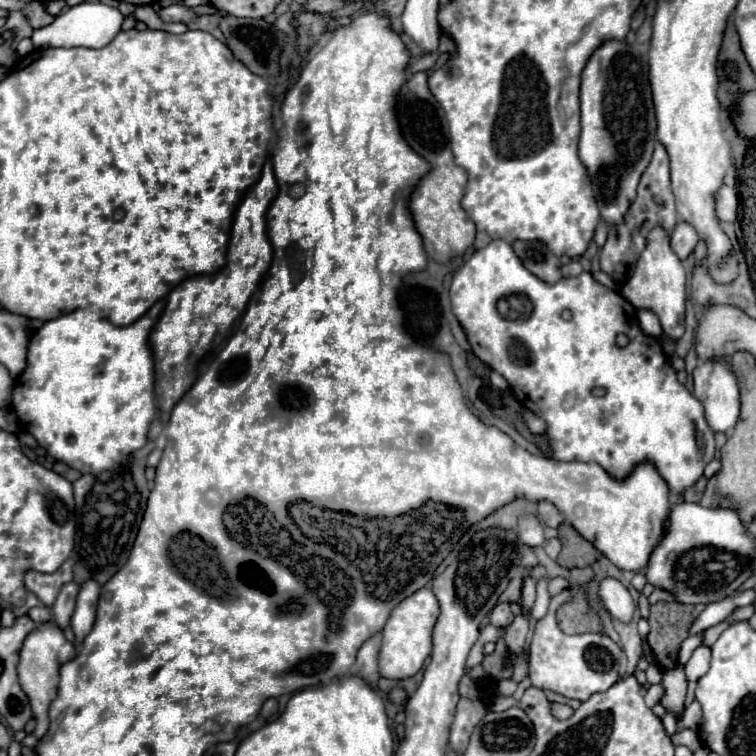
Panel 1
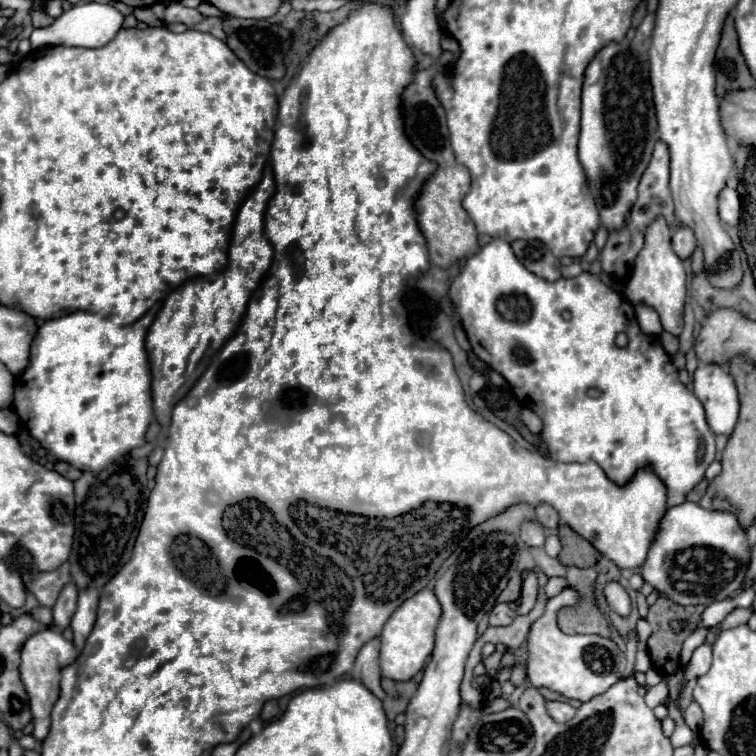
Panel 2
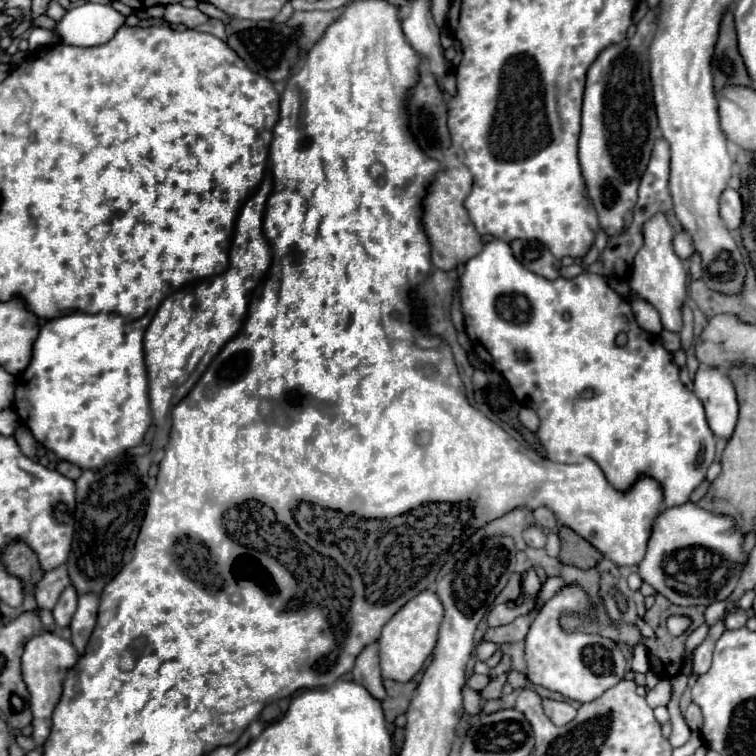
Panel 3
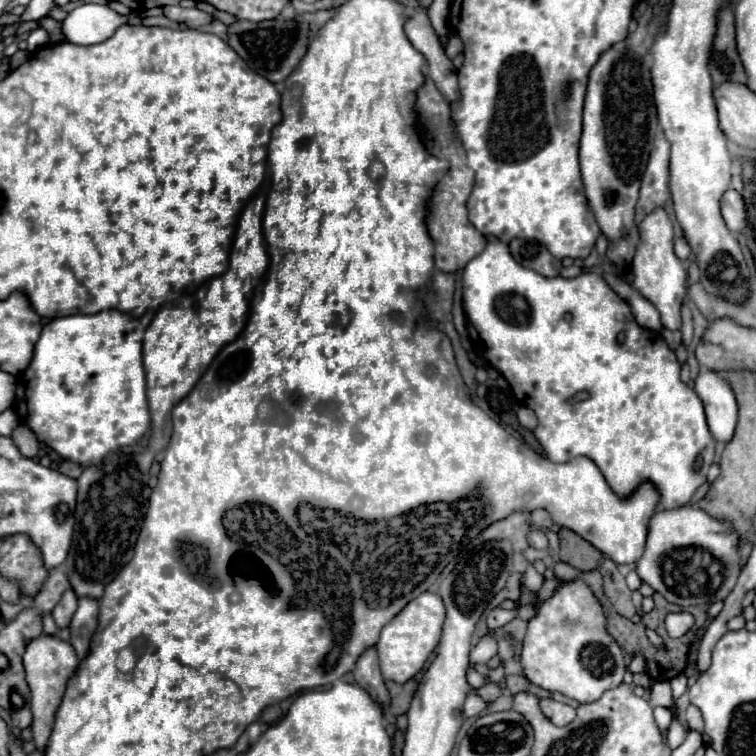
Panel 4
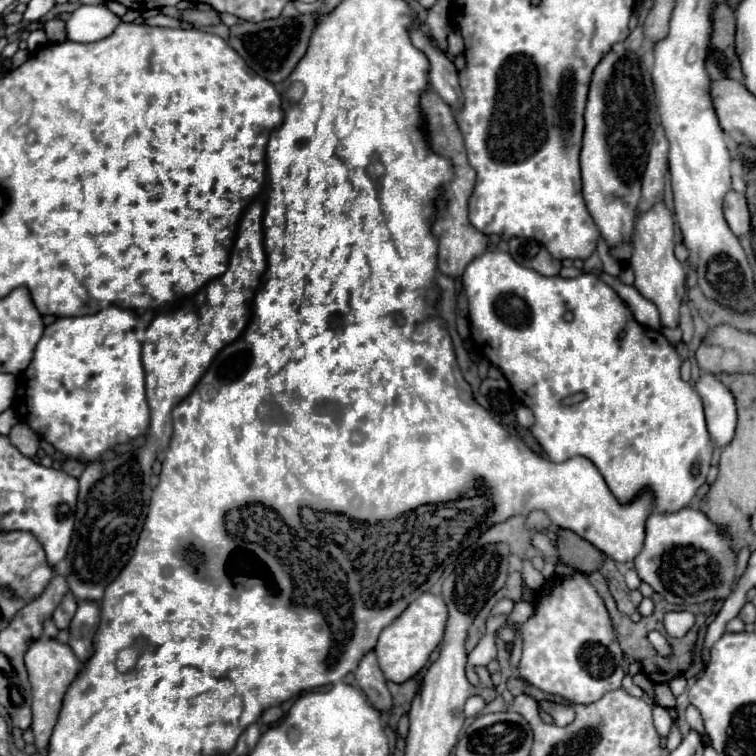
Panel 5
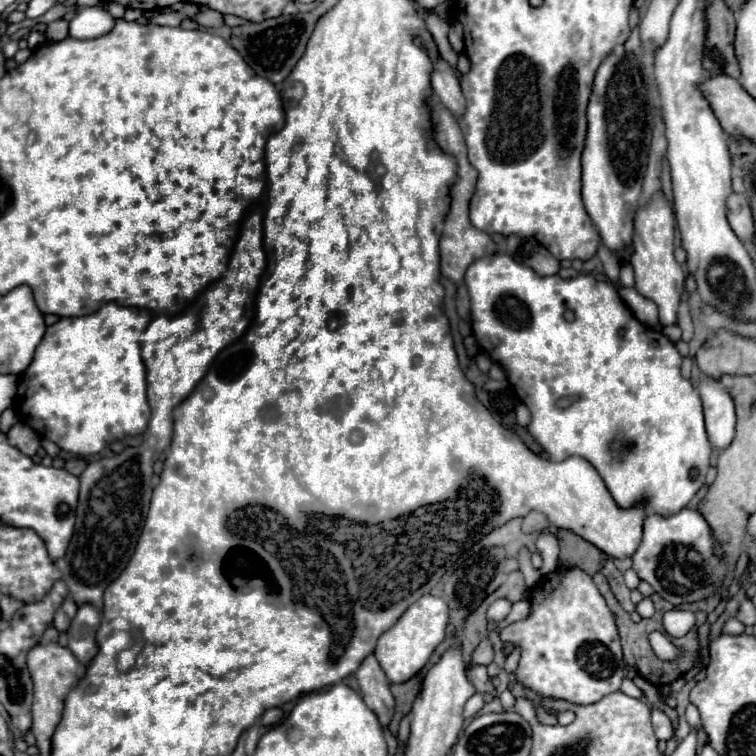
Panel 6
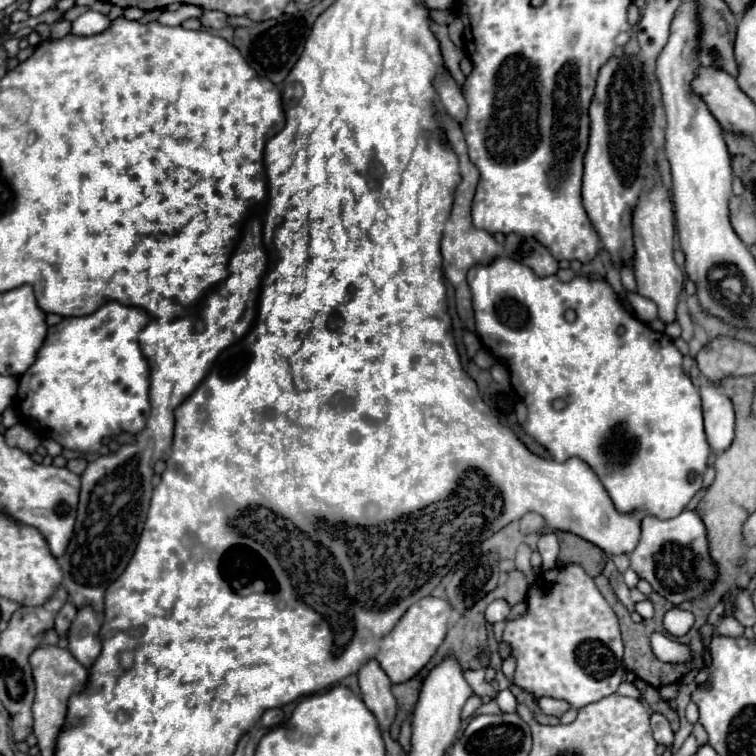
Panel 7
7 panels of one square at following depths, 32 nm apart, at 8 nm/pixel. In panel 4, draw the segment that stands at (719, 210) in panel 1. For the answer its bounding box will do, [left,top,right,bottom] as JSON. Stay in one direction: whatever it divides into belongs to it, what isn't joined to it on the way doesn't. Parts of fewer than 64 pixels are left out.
[720,188,746,232]

